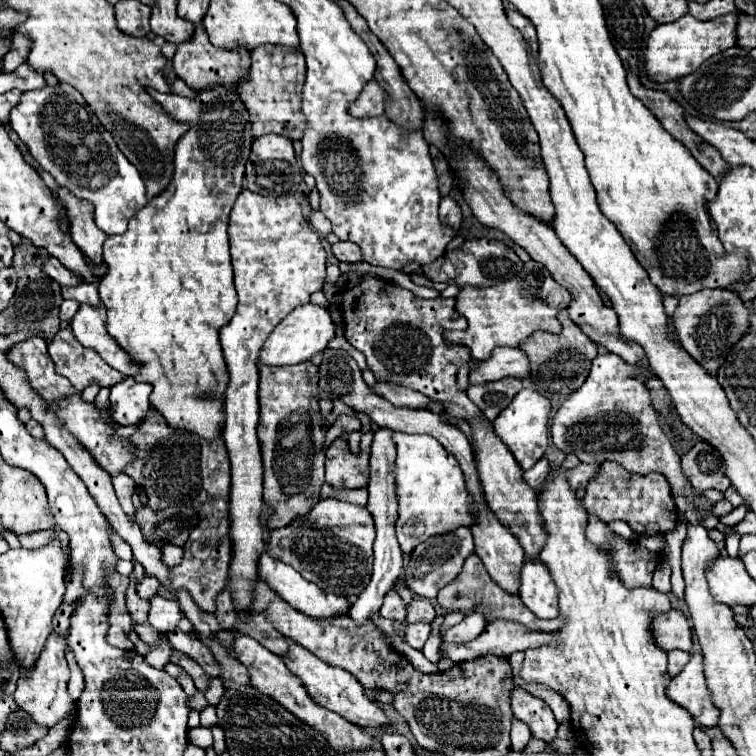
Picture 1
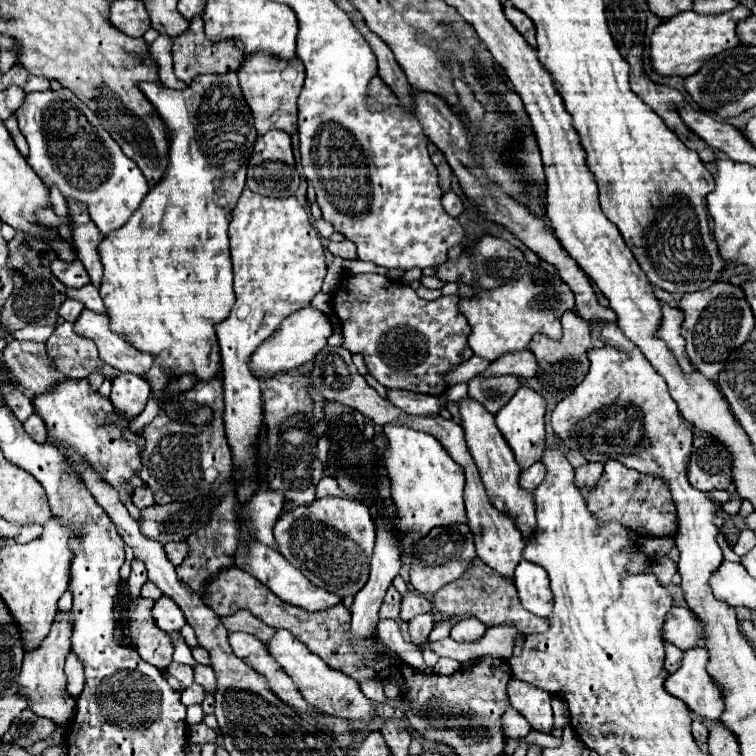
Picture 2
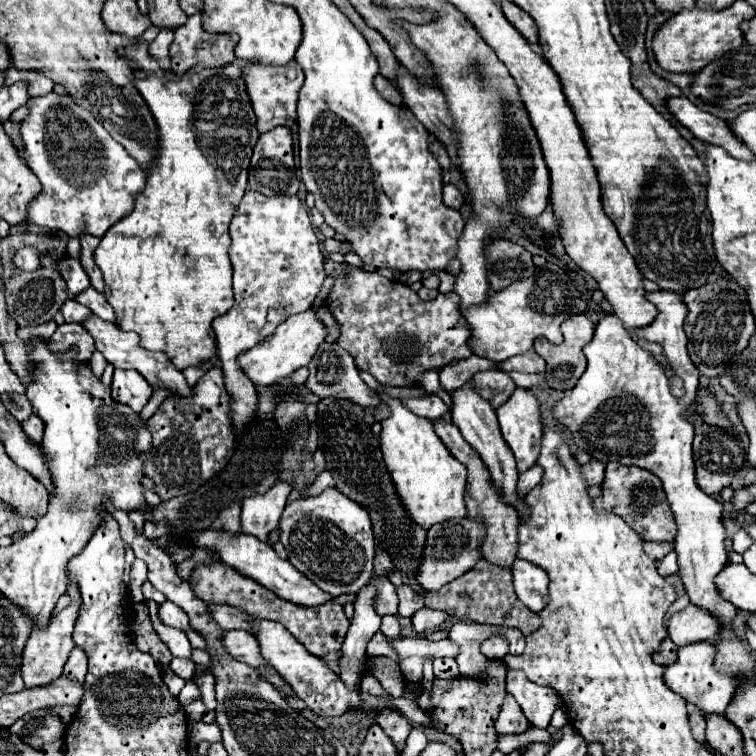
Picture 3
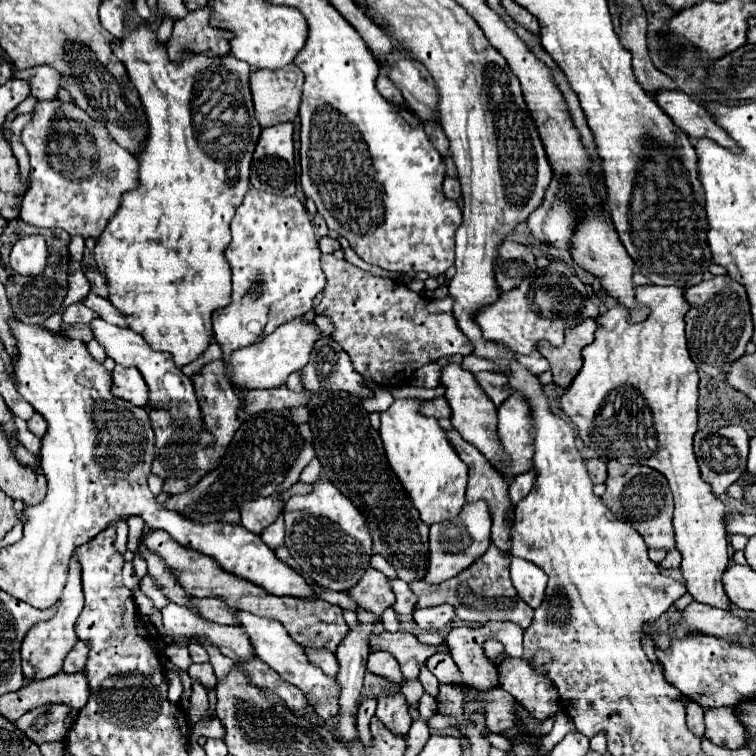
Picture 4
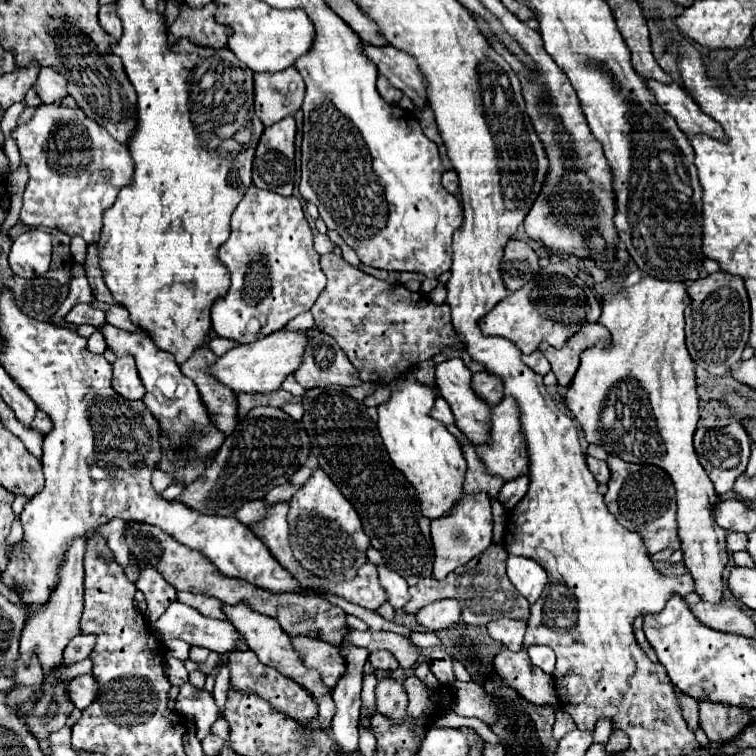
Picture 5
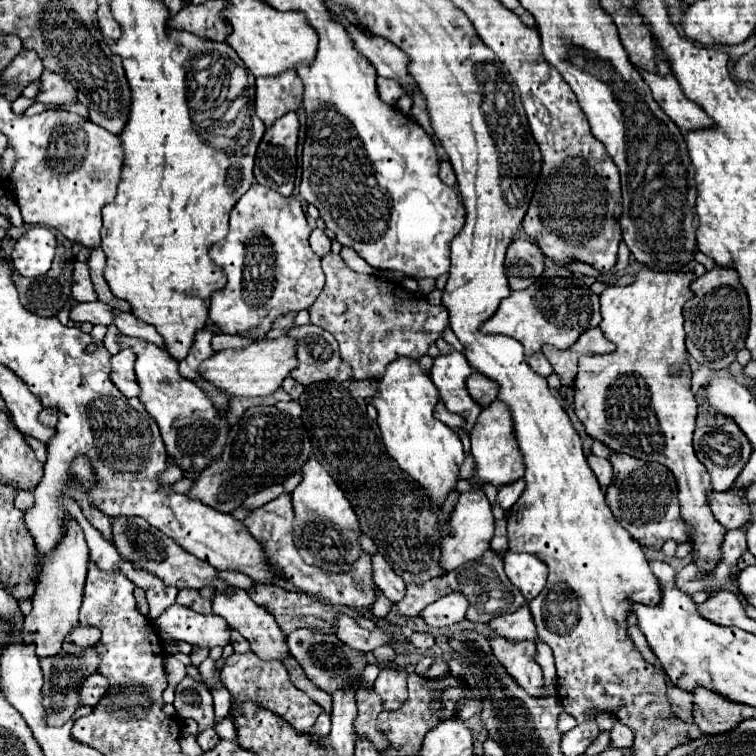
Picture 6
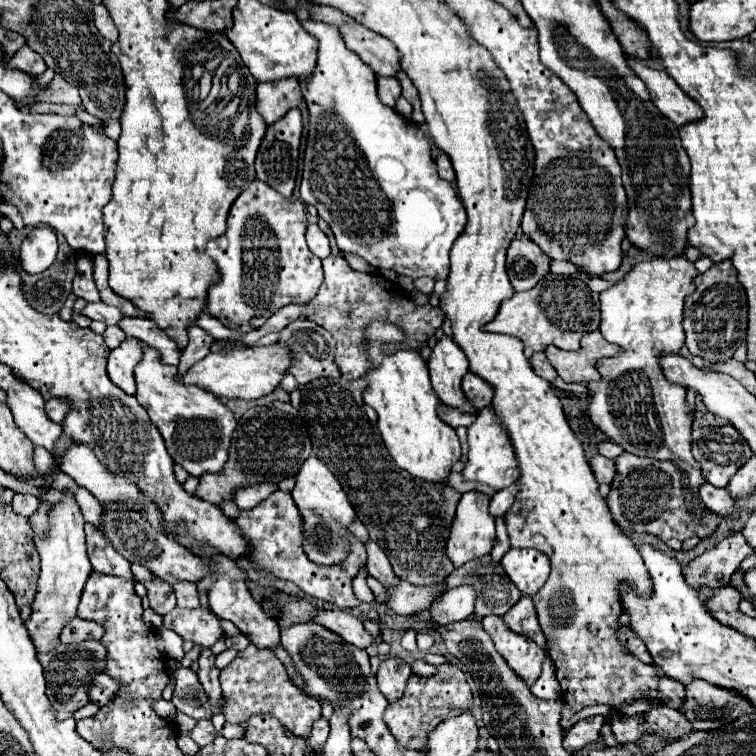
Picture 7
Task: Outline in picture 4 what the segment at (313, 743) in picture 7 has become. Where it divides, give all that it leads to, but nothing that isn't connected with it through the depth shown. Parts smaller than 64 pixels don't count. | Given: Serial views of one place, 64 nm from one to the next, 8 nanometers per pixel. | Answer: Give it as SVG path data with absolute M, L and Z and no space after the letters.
M238 610L234 616L238 618L240 628L244 628L244 632L248 634L248 638L252 642L252 648L254 648L254 654L262 662L272 666L286 682L298 686L322 720L328 720L328 718L338 714L338 682L334 678L324 676L324 672L320 668L316 668L308 662L300 644L296 644L290 638L290 634L284 630L284 626L278 620L260 618L256 614L248 614L248 612L242 612L242 610Z

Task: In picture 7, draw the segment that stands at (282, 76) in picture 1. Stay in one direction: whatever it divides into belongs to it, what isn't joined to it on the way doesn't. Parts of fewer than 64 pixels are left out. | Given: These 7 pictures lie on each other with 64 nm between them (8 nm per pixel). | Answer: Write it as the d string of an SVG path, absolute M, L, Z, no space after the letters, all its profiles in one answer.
M284 78L278 82L262 82L256 88L256 108L266 120L266 124L274 124L284 118L290 108L296 108L302 102L300 82L296 78Z

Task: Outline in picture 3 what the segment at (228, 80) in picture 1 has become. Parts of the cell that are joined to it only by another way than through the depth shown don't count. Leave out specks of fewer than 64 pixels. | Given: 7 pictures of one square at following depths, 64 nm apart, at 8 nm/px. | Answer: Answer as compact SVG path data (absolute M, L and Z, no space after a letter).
M202 12L188 16L188 22L174 30L174 42L170 46L170 62L176 74L184 74L196 64L226 66L236 60L234 46L238 38L234 34L212 34L202 26Z

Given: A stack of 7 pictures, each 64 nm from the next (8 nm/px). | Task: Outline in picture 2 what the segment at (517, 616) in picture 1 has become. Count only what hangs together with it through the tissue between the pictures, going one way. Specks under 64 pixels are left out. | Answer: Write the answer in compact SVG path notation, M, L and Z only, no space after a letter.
M474 558L472 566L464 572L464 576L460 576L458 580L454 580L452 584L446 584L444 588L440 588L434 596L432 596L432 606L442 612L444 616L456 616L456 618L464 618L464 616L474 616L480 622L484 622L486 626L500 626L500 624L512 624L516 628L520 628L522 634L534 634L534 632L546 632L548 628L548 620L540 618L532 612L528 612L518 596L516 596L516 588L514 582L506 576L500 576L496 570L488 568L480 558Z

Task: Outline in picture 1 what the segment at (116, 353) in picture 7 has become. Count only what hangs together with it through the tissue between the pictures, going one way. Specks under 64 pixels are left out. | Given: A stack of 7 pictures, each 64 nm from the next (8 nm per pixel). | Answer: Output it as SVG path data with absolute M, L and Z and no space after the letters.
M126 376L120 384L114 384L114 386L112 386L112 392L110 392L112 420L114 420L116 424L122 424L122 426L140 422L140 420L144 418L146 410L150 408L150 400L148 400L150 392L152 392L152 386L150 386L150 384L146 384L146 382L136 382L132 376Z

